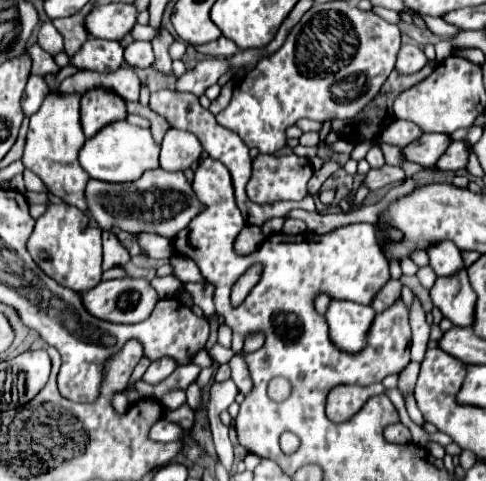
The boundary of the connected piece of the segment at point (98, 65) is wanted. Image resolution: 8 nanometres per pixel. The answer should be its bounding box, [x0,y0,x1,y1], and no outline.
[70,37,124,73]

